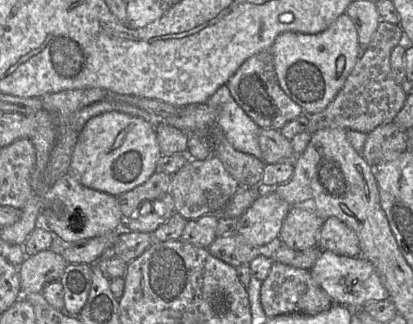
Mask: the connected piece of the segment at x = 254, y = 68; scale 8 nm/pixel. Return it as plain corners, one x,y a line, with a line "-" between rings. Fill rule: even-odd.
270,50
246,59
226,85
236,103
260,128
279,131
287,122
303,113
302,107
289,98
279,86

